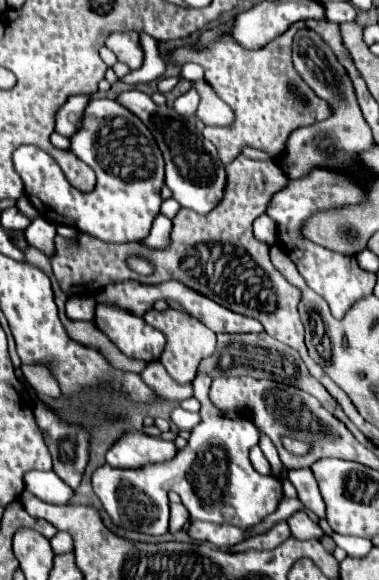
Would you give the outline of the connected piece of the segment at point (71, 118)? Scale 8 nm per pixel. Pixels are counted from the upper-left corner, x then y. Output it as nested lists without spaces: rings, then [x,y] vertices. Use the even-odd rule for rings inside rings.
[[[78,94],[68,98],[68,102],[60,108],[56,116],[56,132],[62,136],[72,136],[76,130],[82,126],[82,116],[84,116],[84,106],[90,102],[88,94]]]

